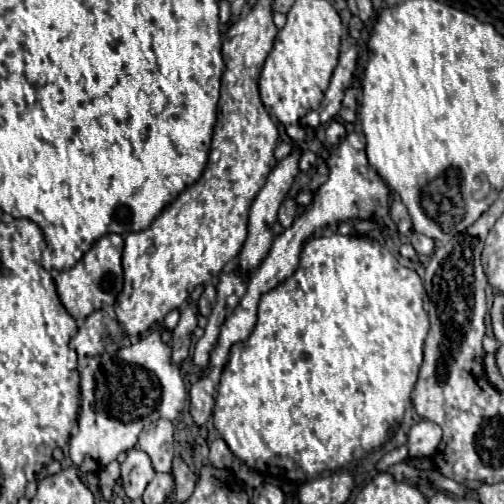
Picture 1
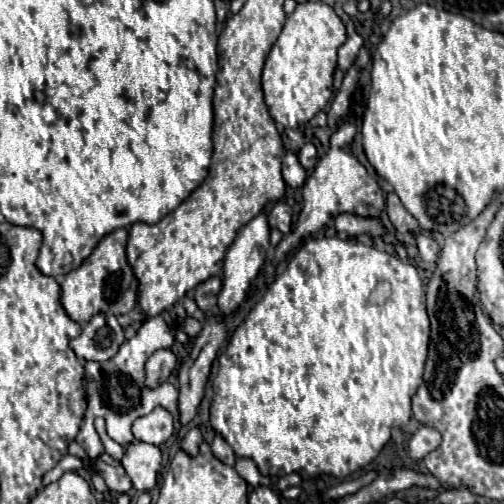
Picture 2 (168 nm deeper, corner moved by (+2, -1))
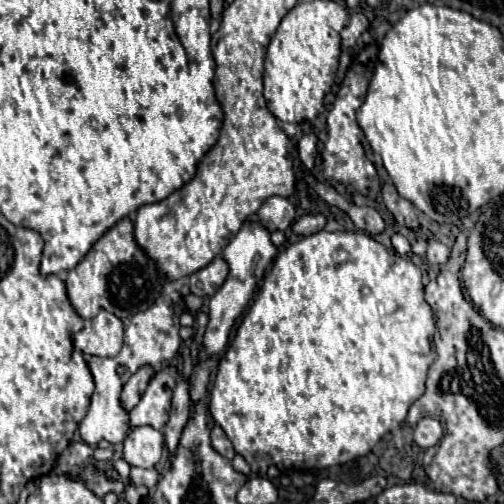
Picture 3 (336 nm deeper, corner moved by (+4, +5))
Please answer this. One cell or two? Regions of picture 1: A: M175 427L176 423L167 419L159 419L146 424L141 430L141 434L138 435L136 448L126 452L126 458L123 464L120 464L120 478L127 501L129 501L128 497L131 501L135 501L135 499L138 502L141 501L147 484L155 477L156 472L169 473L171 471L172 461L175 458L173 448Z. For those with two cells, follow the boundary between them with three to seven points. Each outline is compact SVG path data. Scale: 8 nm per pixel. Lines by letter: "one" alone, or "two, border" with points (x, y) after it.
A: two, border (136, 448), (140, 448), (148, 456), (152, 467), (156, 471)

